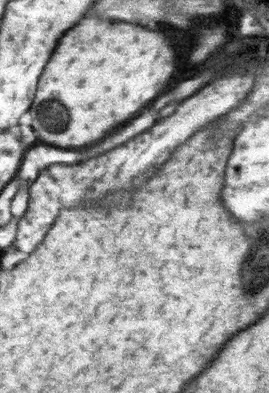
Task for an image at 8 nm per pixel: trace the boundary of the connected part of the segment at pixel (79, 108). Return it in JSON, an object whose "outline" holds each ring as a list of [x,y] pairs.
{"outline":[[[96,16],[84,18],[70,36],[64,36],[60,50],[56,50],[56,58],[52,58],[52,66],[44,72],[35,106],[29,111],[34,116],[32,126],[36,135],[40,134],[39,142],[60,148],[84,148],[98,144],[158,100],[176,72],[174,58],[176,52],[164,32],[152,32],[128,22],[100,20]]]}

